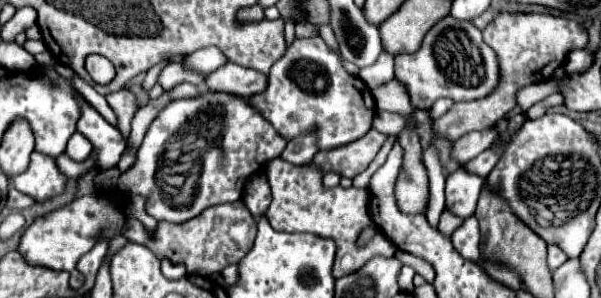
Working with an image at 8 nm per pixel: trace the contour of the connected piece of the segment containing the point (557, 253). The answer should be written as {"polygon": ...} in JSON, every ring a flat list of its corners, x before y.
{"polygon":[[549,246,549,256,547,256,547,262,549,262,549,268,551,270,555,270,555,268,559,268,563,262,567,260,567,256,565,256,565,252,559,248,559,246]]}

